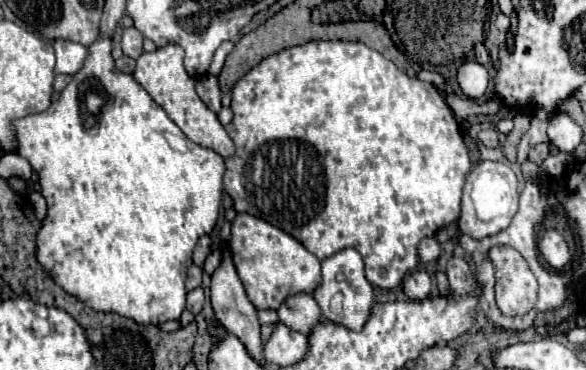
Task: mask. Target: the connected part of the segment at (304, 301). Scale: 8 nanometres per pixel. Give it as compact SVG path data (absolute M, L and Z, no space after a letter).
M297 294L297 296L289 296L277 310L279 320L301 332L301 334L309 334L309 330L321 320L321 310L317 306L317 302L313 300L313 296L309 294Z

